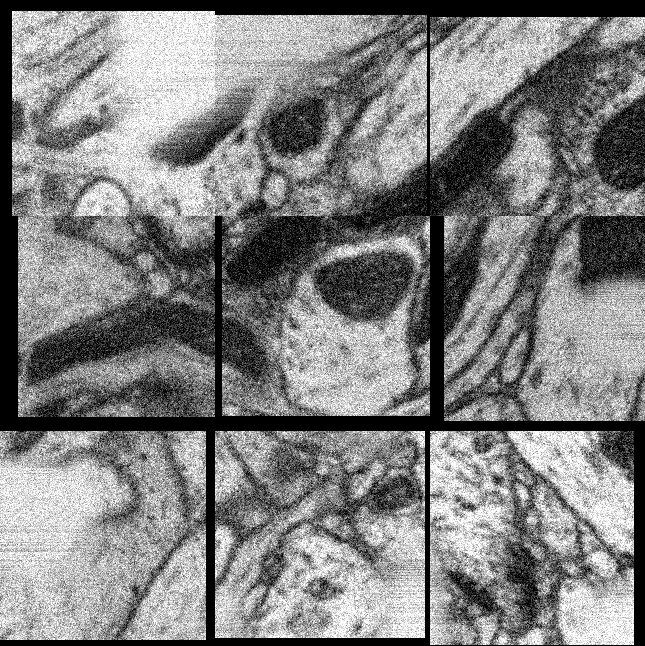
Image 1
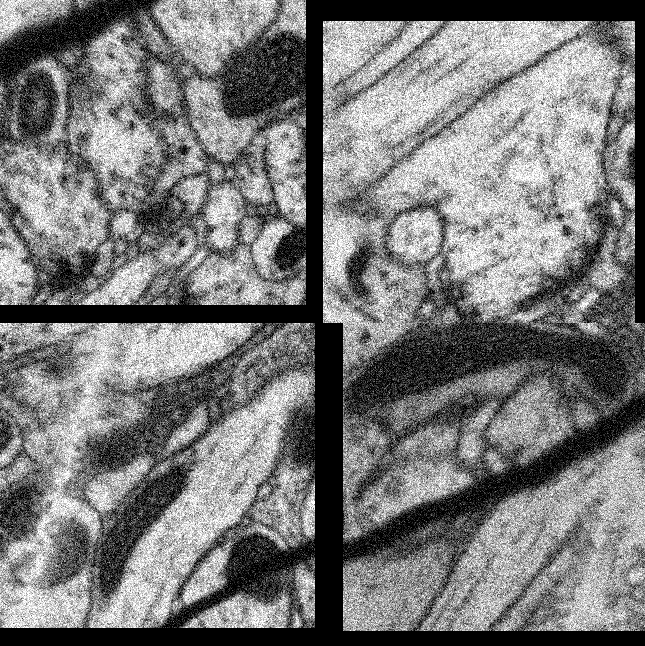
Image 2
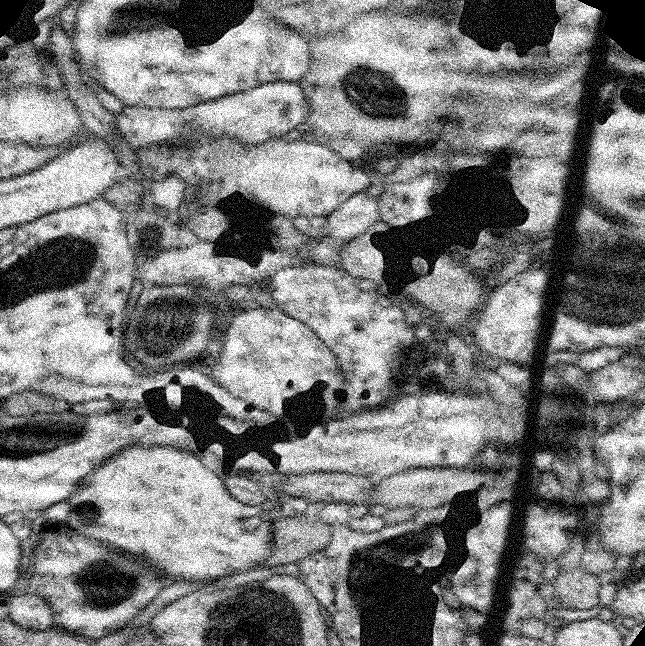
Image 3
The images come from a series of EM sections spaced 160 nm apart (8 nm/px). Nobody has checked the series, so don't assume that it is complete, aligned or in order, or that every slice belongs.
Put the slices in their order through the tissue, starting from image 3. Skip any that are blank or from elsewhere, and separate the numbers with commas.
3, 2, 1

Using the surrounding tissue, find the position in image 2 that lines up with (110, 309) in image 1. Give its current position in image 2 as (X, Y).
(421, 339)

